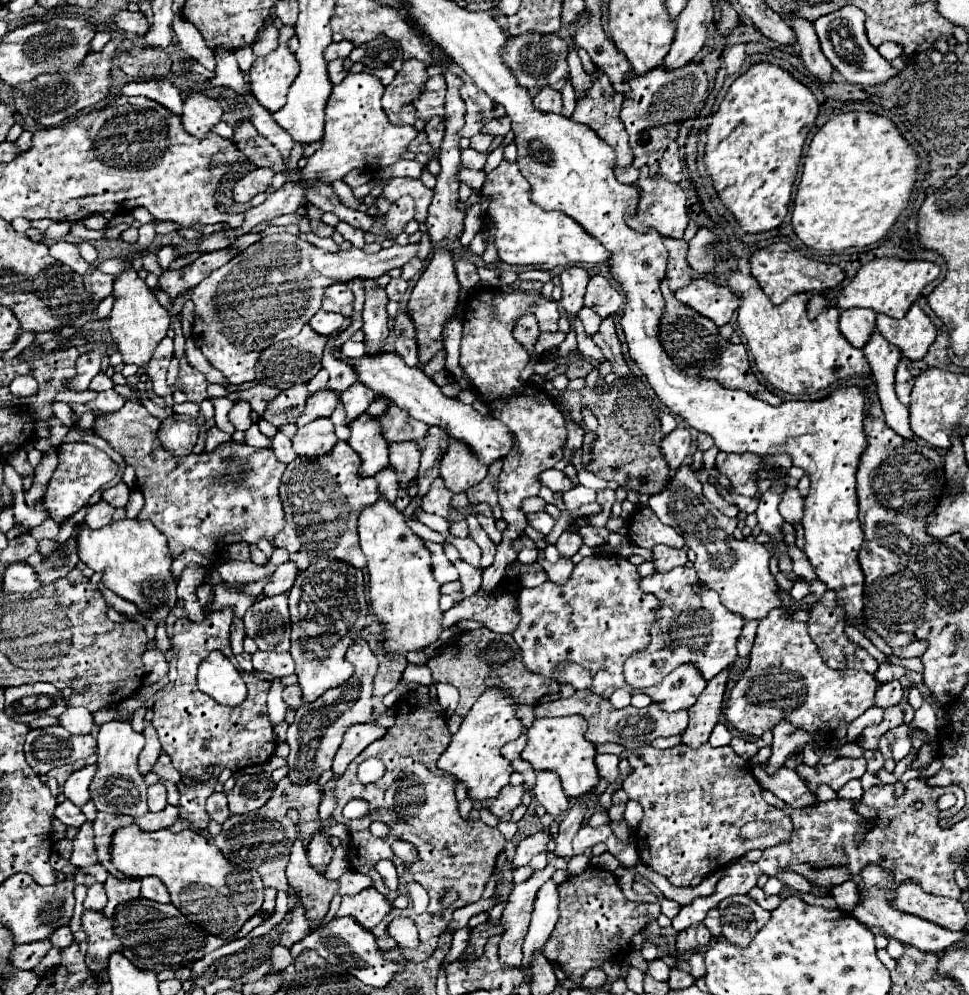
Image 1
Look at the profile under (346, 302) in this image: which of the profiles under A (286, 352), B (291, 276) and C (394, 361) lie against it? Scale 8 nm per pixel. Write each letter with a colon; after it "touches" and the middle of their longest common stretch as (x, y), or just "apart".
A: apart
B: touches (329, 287)
C: apart

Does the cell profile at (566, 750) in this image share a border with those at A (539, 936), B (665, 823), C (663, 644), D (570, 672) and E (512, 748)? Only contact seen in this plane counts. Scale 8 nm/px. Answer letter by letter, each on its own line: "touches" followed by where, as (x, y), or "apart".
A: apart
B: apart
C: apart
D: apart
E: touches (525, 745)

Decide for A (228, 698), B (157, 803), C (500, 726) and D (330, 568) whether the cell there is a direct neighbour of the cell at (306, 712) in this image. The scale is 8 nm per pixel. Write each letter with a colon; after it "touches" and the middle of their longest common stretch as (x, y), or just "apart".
A: apart
B: apart
C: apart
D: touches (342, 684)

